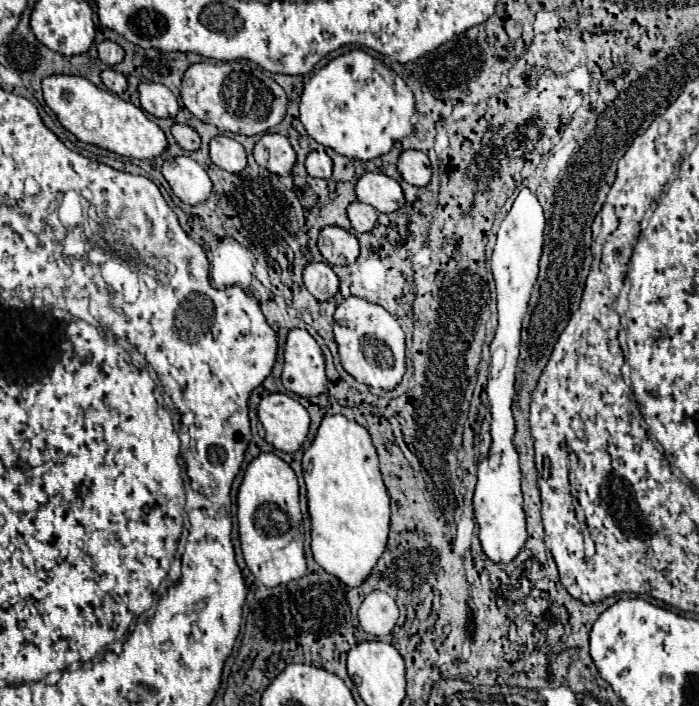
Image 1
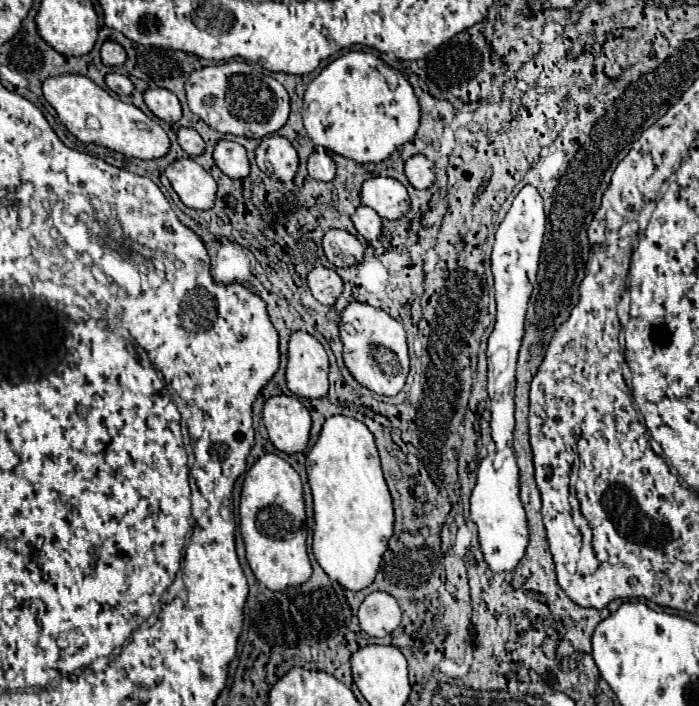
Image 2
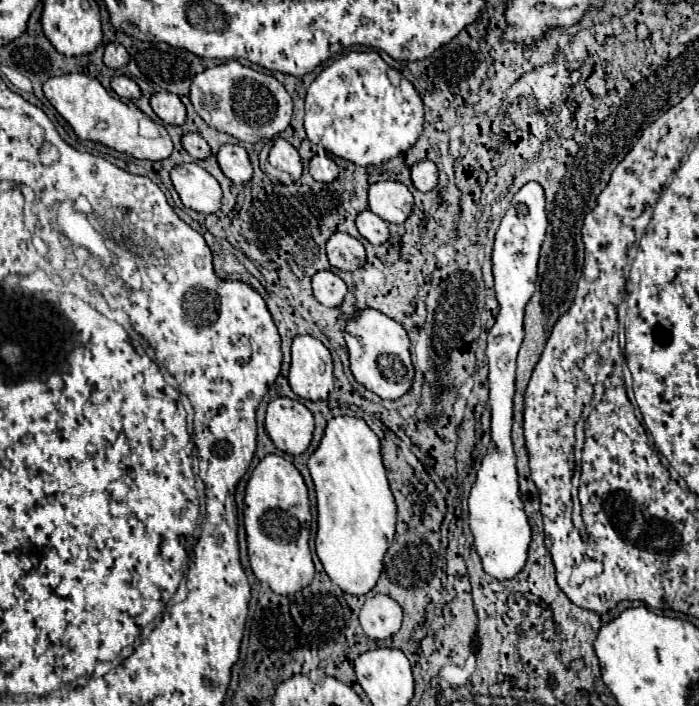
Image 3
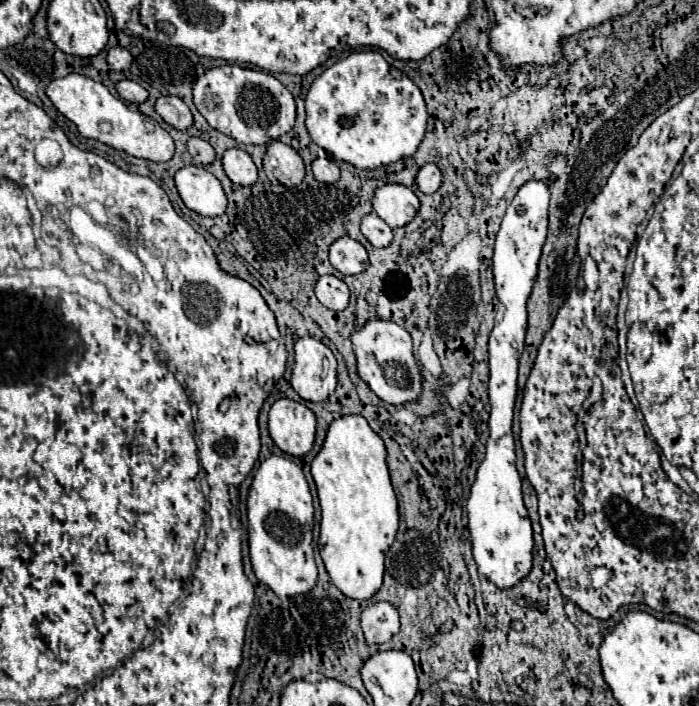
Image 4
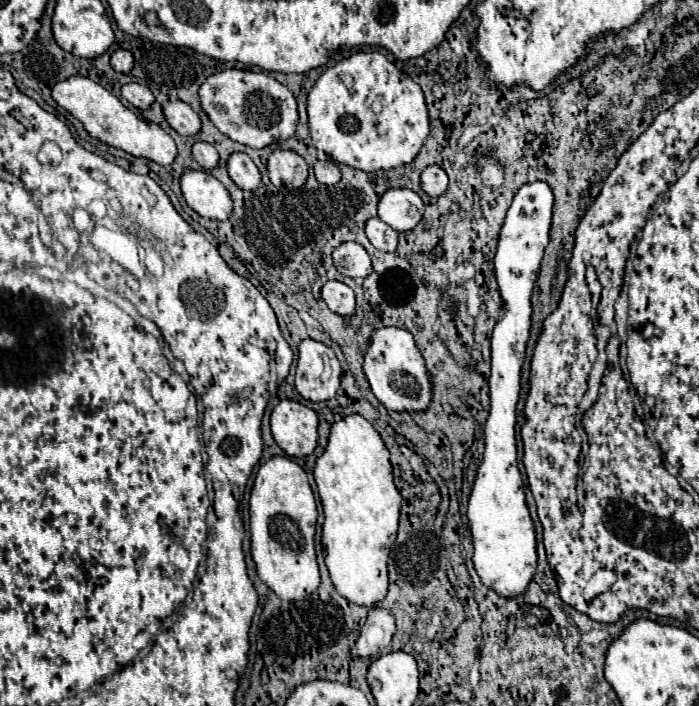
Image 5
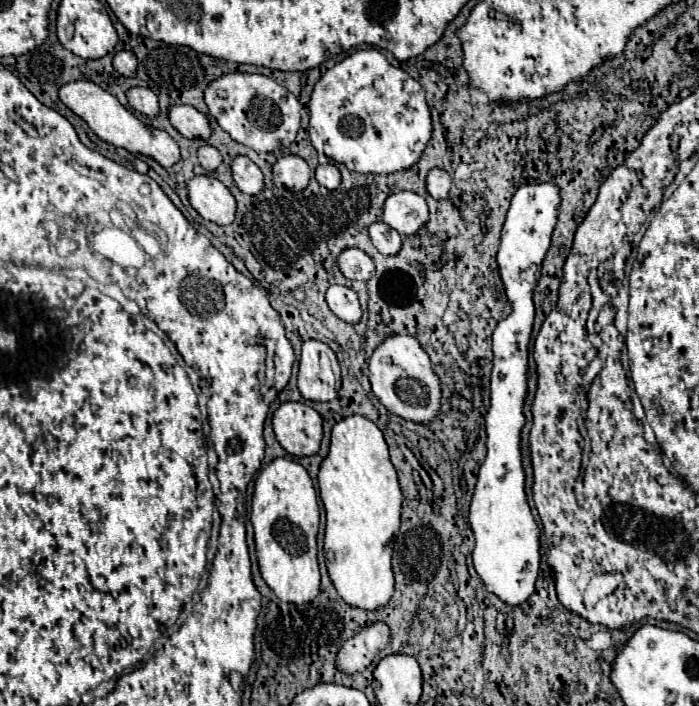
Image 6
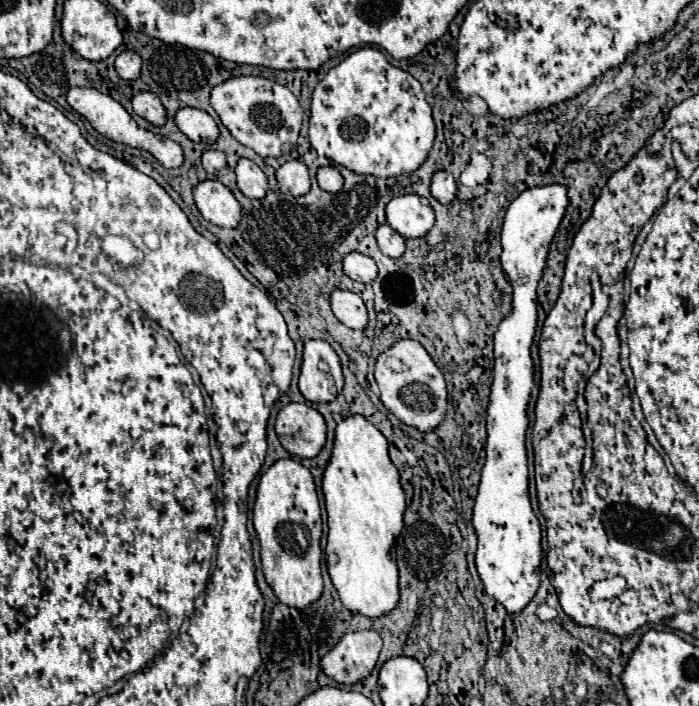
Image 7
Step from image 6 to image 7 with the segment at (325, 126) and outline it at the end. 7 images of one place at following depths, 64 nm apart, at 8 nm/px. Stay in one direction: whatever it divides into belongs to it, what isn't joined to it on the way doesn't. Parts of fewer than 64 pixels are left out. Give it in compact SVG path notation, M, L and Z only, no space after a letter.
M360 48L332 68L312 94L308 138L312 148L338 166L378 178L418 170L434 144L432 110L420 82L392 66L376 48Z

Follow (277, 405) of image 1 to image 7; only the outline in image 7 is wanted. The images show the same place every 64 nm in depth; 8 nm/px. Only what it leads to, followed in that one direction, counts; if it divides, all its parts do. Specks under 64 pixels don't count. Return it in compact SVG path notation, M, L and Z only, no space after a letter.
M288 404L276 416L280 444L296 458L314 458L326 444L326 422L308 404Z

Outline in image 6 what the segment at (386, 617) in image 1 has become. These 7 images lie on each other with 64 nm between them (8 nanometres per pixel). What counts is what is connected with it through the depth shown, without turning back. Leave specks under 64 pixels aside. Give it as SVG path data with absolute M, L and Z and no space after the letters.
M378 622L362 628L358 634L354 634L348 642L342 644L342 648L336 654L336 670L344 674L356 674L362 672L372 664L372 660L378 656L378 652L388 644L388 626Z

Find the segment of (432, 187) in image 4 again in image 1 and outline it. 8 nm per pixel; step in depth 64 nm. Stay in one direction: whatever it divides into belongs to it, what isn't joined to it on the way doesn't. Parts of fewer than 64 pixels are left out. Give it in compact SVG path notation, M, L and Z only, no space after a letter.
M404 150L398 160L398 170L408 184L420 186L420 188L426 186L432 178L430 160L424 152L418 152L418 150Z

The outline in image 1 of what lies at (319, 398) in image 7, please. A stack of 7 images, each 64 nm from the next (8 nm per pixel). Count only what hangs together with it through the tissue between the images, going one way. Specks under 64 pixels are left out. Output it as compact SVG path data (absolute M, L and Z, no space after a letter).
M290 330L286 338L282 384L304 398L320 396L326 390L324 354L306 330Z

